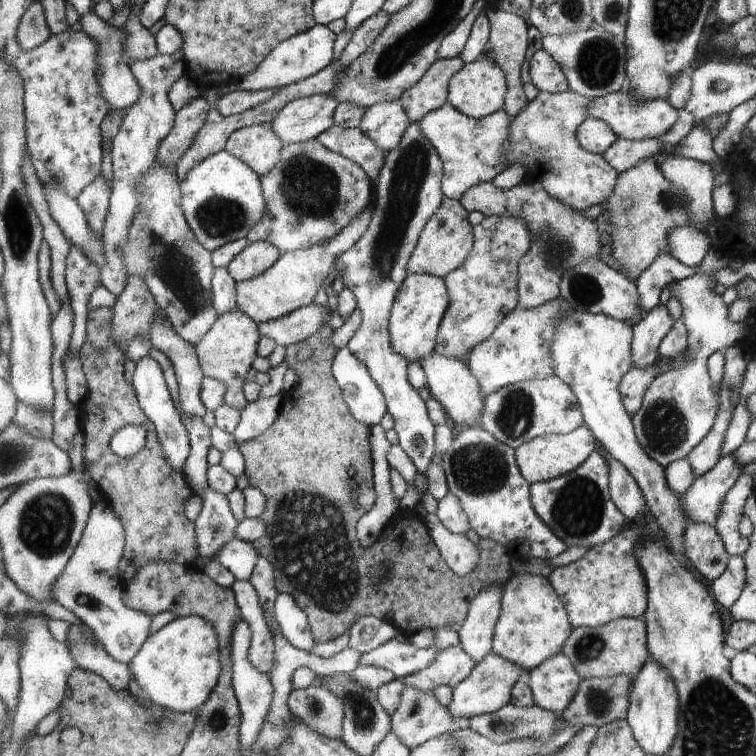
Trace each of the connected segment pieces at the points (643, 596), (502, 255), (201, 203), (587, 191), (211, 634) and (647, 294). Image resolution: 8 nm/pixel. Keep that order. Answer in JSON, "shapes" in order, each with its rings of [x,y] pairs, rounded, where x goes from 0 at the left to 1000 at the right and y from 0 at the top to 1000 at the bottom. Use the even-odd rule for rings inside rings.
{"shapes":[[[[832,692],[811,714],[779,726],[769,741],[731,753],[726,766],[739,784],[741,792],[746,795],[759,831],[794,829],[824,816],[851,817],[858,802],[857,770],[847,750],[847,743],[841,739],[840,730],[843,722],[852,718],[853,713],[866,713],[885,722],[878,704],[869,692],[857,692],[848,697],[845,693]]],[[[642,287],[627,300],[627,311],[630,320],[619,343],[587,368],[595,403],[577,455],[579,467],[611,476],[632,455],[649,447],[668,419],[688,402],[688,349],[704,327],[704,307],[687,287]]],[[[303,200],[274,208],[253,224],[238,243],[241,274],[259,313],[279,333],[299,323],[327,316],[335,300],[352,284],[352,262],[344,233]]],[[[747,120],[743,123],[716,123],[701,134],[697,143],[693,143],[687,153],[677,157],[677,194],[672,198],[675,220],[688,214],[694,221],[694,242],[716,242],[721,251],[737,262],[745,270],[765,279],[775,279],[787,271],[798,271],[813,254],[821,229],[811,222],[810,217],[798,206],[783,201],[769,193],[765,184],[765,172],[779,156],[779,139],[784,131],[778,127]]],[[[267,815],[234,816],[197,840],[175,873],[173,886],[200,927],[235,943],[261,942],[278,925],[294,890],[290,837]]],[[[876,335],[841,370],[849,411],[860,413],[872,402],[872,394],[880,378],[885,378],[899,368],[915,366],[922,358],[923,352],[907,353],[889,336]]]]}

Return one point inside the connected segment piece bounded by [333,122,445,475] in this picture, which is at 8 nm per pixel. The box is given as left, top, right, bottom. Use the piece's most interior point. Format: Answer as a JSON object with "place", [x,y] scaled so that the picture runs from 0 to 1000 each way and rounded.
{"place":[540,257]}

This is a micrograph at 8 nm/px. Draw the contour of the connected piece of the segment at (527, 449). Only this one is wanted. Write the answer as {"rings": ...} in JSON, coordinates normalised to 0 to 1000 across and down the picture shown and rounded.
{"rings":[[[775,561],[753,574],[718,575],[683,594],[683,607],[693,631],[702,639],[717,639],[762,623],[795,589]]]}

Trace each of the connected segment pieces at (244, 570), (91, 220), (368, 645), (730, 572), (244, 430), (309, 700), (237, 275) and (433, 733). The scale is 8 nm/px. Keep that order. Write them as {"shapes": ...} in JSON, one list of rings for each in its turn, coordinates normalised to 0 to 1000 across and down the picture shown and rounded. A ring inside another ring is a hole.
{"shapes":[[[[313,710],[294,724],[288,743],[311,762],[311,767],[329,769],[343,737],[336,720]]],[[[131,231],[122,245],[118,245],[101,262],[108,276],[112,279],[118,299],[127,308],[131,316],[136,316],[135,311],[139,302],[140,288],[146,276],[146,257],[148,249],[144,249],[142,238]]],[[[491,815],[478,816],[462,837],[462,856],[481,866],[525,844],[529,836],[520,824]]],[[[976,735],[963,738],[962,750],[946,766],[940,769],[943,791],[963,806],[979,788],[979,783],[988,770],[988,755],[984,751],[984,741]]],[[[376,521],[345,525],[320,542],[320,552],[310,571],[313,589],[345,577],[369,553]]],[[[417,905],[388,913],[381,926],[386,944],[417,968],[439,978],[451,978],[458,946],[455,929],[433,909]]],[[[357,320],[332,321],[302,356],[313,373],[331,372],[352,361],[373,337],[370,329]]],[[[538,909],[532,918],[532,927],[522,944],[519,944],[519,968],[522,970],[544,992],[554,989],[571,976],[622,963],[622,951],[603,948],[589,933],[585,933],[571,915]]]]}

